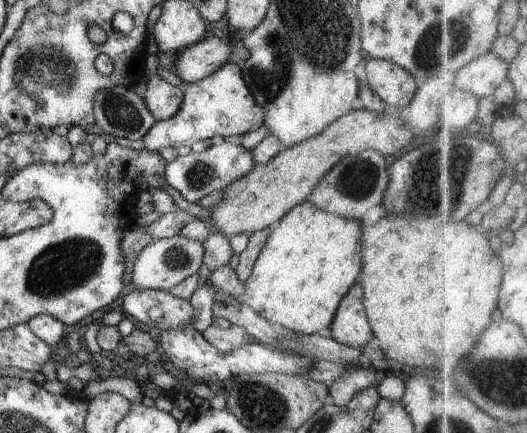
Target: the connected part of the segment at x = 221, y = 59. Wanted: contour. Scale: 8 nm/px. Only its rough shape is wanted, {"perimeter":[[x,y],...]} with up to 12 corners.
{"perimeter":[[210,36],[183,48],[174,70],[185,84],[229,61],[231,42]]}

